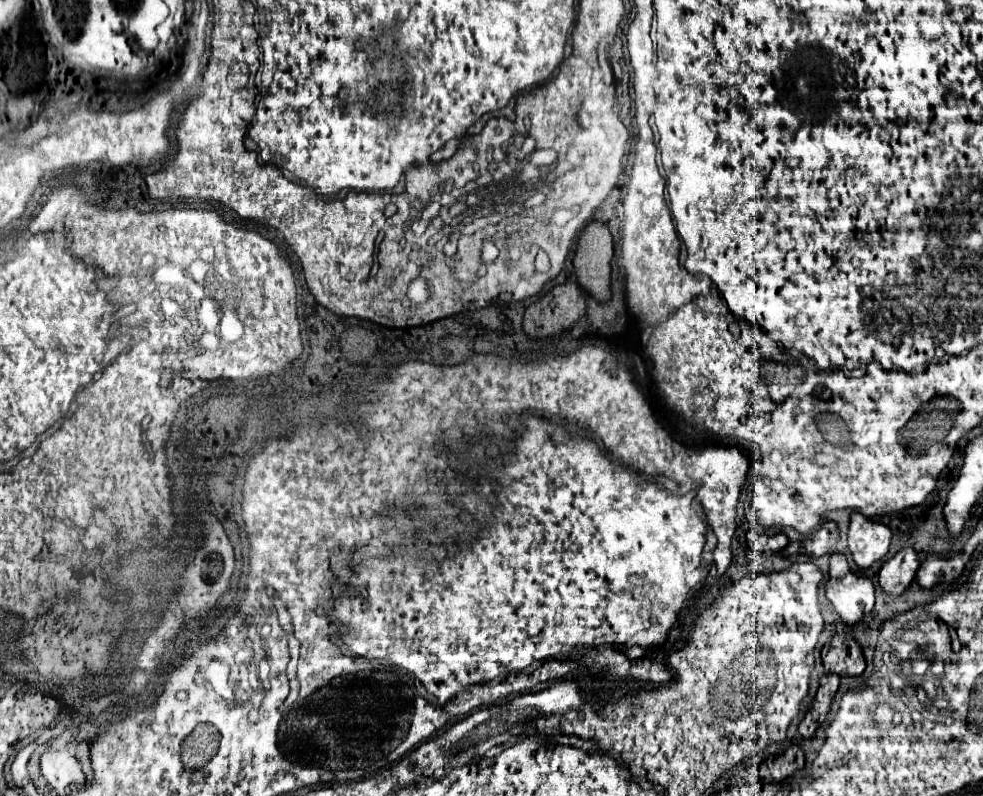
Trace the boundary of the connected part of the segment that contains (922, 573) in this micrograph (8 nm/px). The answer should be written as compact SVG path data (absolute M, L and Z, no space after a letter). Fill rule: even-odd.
M963 553L951 557L951 559L945 559L941 555L929 555L923 565L919 567L917 571L917 581L923 589L933 589L935 585L939 583L949 583L949 581L955 581L961 573L963 573L963 567L967 561L963 561L961 557Z

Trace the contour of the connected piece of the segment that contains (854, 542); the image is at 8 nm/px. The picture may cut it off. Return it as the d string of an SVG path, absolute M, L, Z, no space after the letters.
M851 513L849 523L849 549L855 563L865 569L881 561L891 543L891 529L879 521L867 519L859 513Z

